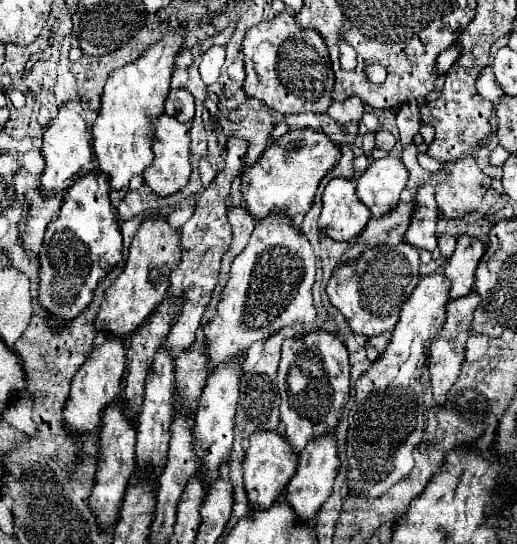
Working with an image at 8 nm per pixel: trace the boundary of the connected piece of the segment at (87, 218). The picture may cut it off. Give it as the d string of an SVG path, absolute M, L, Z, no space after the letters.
M91 171L67 189L61 215L49 223L45 243L39 253L39 303L49 311L51 319L55 319L55 325L57 321L63 325L65 321L75 319L83 307L91 303L99 279L105 277L107 271L121 261L121 257L119 215L109 201L107 175Z

